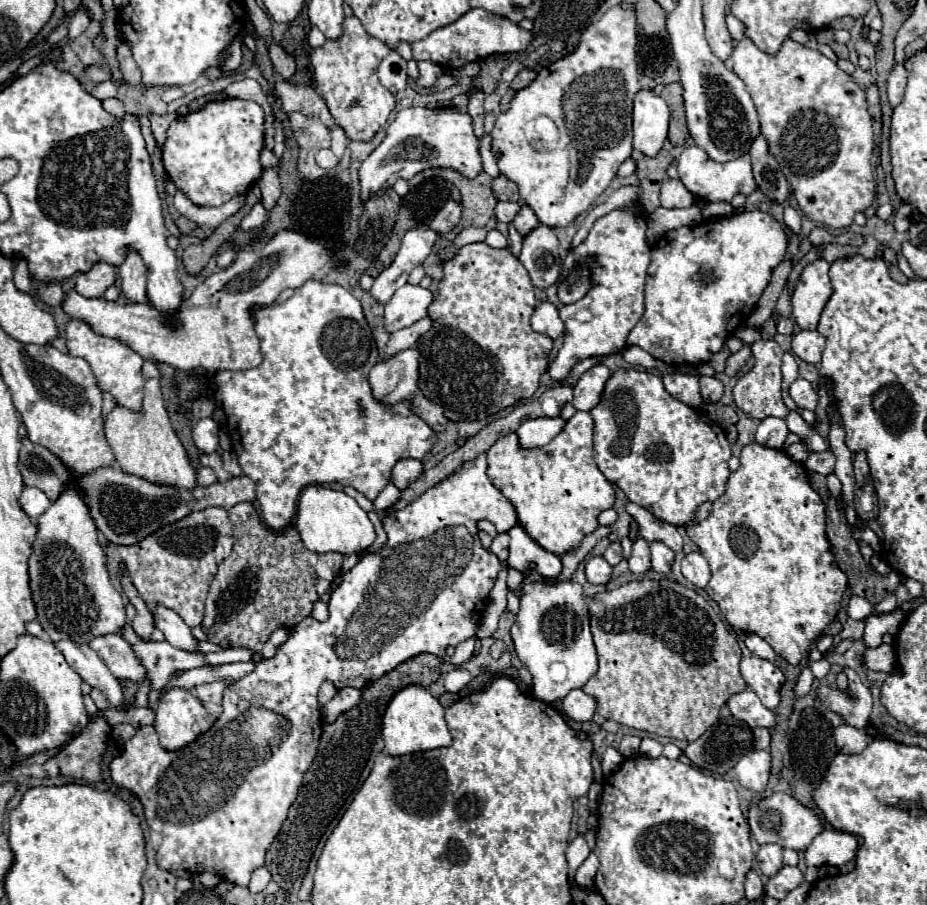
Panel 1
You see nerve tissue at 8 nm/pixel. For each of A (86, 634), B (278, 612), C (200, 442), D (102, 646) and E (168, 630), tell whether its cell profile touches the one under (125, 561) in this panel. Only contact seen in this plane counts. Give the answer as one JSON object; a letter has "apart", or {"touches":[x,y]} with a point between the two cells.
{"A":{"touches":[106,565]},"B":{"touches":[218,565]},"C":"apart","D":"apart","E":{"touches":[174,612]}}

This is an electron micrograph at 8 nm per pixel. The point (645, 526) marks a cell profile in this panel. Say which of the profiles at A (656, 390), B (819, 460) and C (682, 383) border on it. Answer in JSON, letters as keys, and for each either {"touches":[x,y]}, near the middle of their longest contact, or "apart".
{"A":{"touches":[652,513]},"B":"apart","C":"apart"}

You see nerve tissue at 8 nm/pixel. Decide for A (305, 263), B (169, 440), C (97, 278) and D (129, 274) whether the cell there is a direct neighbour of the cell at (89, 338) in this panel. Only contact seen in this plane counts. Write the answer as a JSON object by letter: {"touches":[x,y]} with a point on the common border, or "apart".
{"A":{"touches":[109,337]},"B":{"touches":[143,393]},"C":"apart","D":"apart"}

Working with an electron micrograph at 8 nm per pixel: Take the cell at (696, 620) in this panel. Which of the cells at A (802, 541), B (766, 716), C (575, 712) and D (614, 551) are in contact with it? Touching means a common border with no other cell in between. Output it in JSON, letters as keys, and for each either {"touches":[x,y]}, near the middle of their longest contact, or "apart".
{"A":{"touches":[718,611]},"B":{"touches":[736,693]},"C":{"touches":[590,696]},"D":"apart"}

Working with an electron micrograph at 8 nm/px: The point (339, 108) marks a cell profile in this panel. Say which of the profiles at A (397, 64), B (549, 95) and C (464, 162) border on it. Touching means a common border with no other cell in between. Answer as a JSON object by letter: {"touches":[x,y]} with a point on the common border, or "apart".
{"A":{"touches":[378,77]},"B":"apart","C":{"touches":[390,118]}}

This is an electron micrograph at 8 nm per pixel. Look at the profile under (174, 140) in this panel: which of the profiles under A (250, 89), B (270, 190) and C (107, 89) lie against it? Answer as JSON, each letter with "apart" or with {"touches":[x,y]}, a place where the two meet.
{"A":{"touches":[262,110]},"B":{"touches":[260,175]},"C":"apart"}

